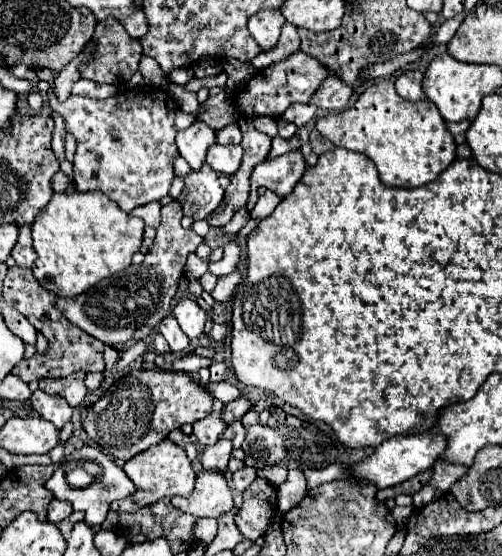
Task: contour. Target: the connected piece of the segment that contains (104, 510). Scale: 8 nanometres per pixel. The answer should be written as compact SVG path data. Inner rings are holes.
M94 449L94 461L90 461L90 465L96 465L98 471L94 473L94 475L96 475L96 477L94 477L94 483L90 483L88 487L82 487L82 489L72 487L72 485L66 481L66 471L64 471L62 467L58 467L58 469L54 471L54 475L46 481L46 489L52 491L56 499L66 499L66 501L70 501L70 503L74 505L74 511L84 511L84 513L86 513L86 519L84 519L84 521L86 521L90 527L94 527L94 525L102 525L102 521L106 519L106 515L108 515L108 511L110 511L110 503L112 503L112 501L122 499L122 497L128 497L128 495L134 493L134 483L132 483L132 479L130 479L108 455L98 453L96 449Z

